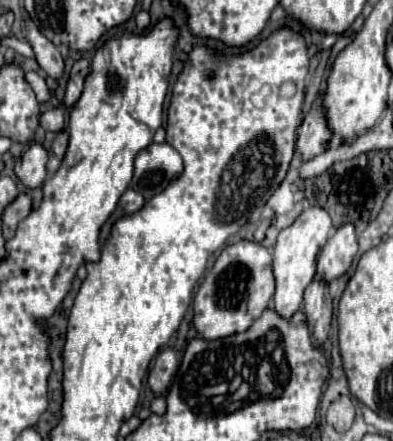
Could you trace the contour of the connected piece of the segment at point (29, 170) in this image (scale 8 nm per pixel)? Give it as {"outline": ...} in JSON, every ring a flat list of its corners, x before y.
{"outline":[[34,142,28,146,28,150,18,160,16,176,22,180,24,186,36,188,46,178,46,162,48,162,48,152,44,150,42,144]]}

